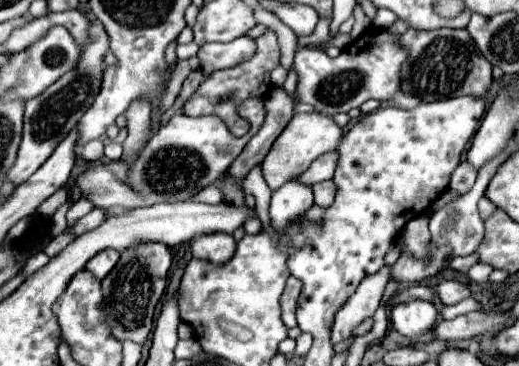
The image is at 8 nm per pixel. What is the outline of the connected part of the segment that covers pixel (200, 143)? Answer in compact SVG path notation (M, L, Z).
M246 99L238 107L238 113L250 121L250 131L244 137L234 137L218 117L186 117L176 113L166 125L158 129L158 133L148 141L148 145L138 153L134 161L112 161L108 165L92 163L88 171L76 177L76 185L100 209L134 209L150 207L154 203L194 199L196 193L208 185L214 185L228 171L230 163L260 129L264 121L262 99Z

